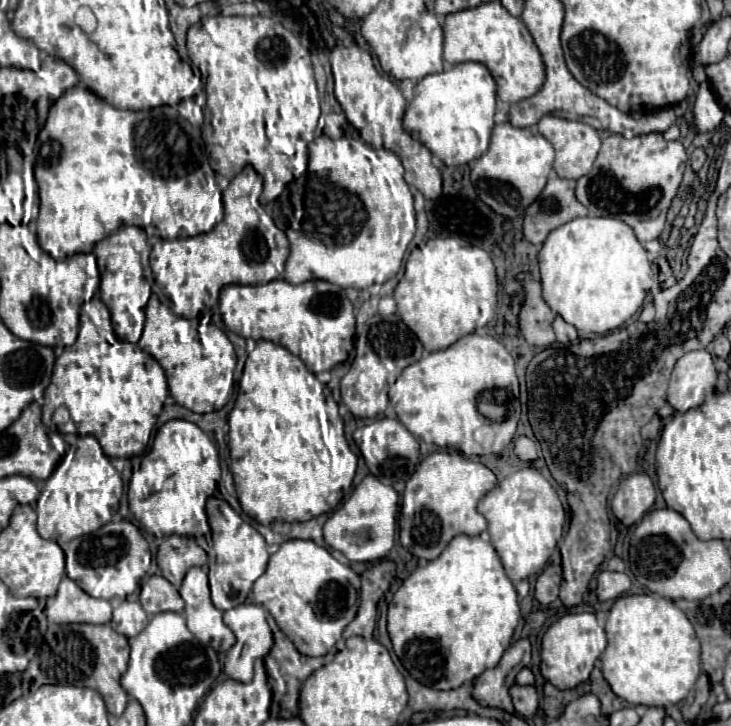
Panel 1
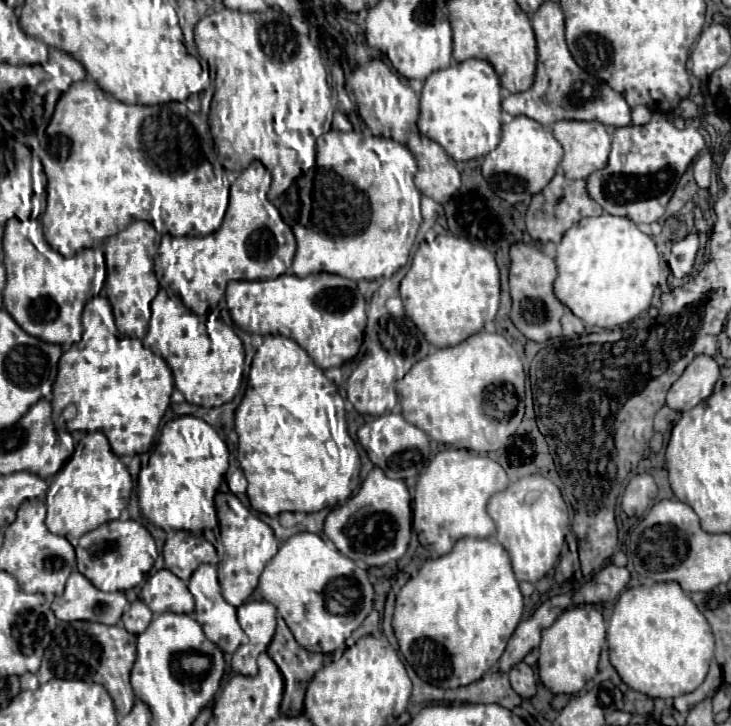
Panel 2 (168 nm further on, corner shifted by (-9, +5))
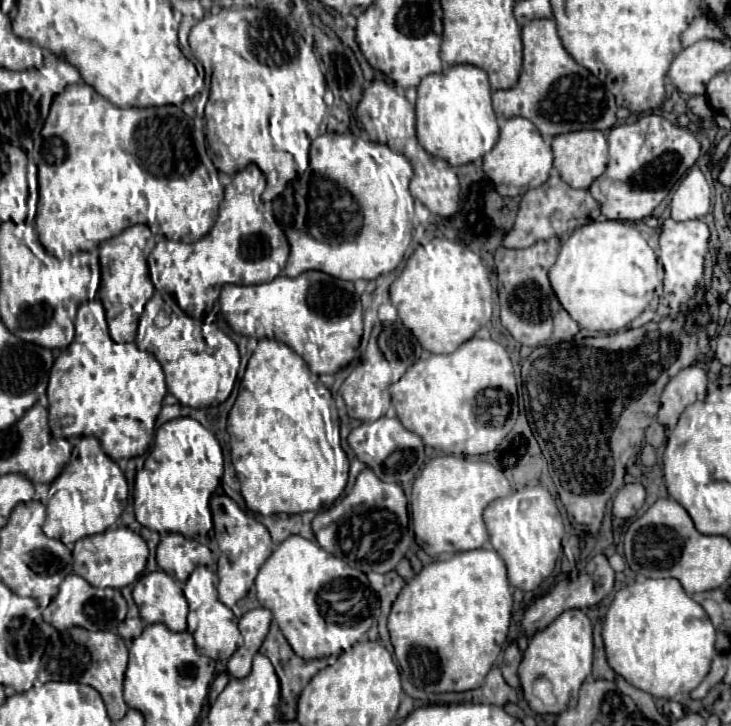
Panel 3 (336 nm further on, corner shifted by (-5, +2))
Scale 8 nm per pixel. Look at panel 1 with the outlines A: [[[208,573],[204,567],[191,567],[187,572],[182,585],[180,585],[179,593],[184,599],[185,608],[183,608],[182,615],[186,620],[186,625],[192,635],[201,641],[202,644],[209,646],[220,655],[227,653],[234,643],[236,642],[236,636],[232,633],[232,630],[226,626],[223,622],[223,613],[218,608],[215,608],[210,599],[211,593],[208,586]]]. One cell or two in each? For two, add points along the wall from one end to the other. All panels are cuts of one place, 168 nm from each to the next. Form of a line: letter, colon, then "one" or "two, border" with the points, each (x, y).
A: one

